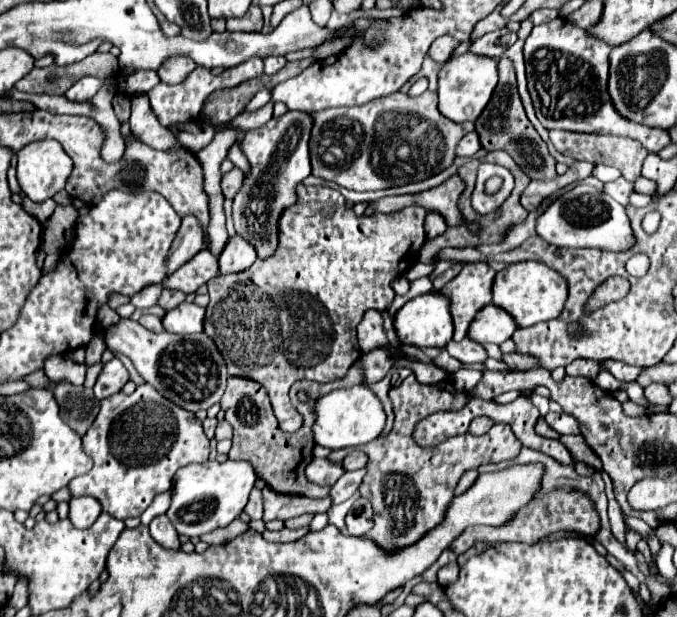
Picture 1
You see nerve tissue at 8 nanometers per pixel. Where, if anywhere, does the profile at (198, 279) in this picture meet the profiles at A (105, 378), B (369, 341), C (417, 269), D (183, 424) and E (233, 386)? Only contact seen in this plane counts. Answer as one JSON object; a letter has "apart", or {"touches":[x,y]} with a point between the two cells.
{"A":"apart","B":"apart","C":"apart","D":"apart","E":"apart"}

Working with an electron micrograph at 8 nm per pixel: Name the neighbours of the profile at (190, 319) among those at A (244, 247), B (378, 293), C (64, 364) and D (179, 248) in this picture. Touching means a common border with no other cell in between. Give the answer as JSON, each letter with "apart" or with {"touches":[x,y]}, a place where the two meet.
{"A":"apart","B":{"touches":[203,319]},"C":"apart","D":"apart"}

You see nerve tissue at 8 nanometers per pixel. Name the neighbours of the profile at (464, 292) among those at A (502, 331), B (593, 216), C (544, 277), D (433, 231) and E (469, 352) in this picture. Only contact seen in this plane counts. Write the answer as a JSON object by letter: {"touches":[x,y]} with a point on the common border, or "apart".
{"A":{"touches":[474,316]},"B":"apart","C":{"touches":[492,286]},"D":"apart","E":{"touches":[460,340]}}

